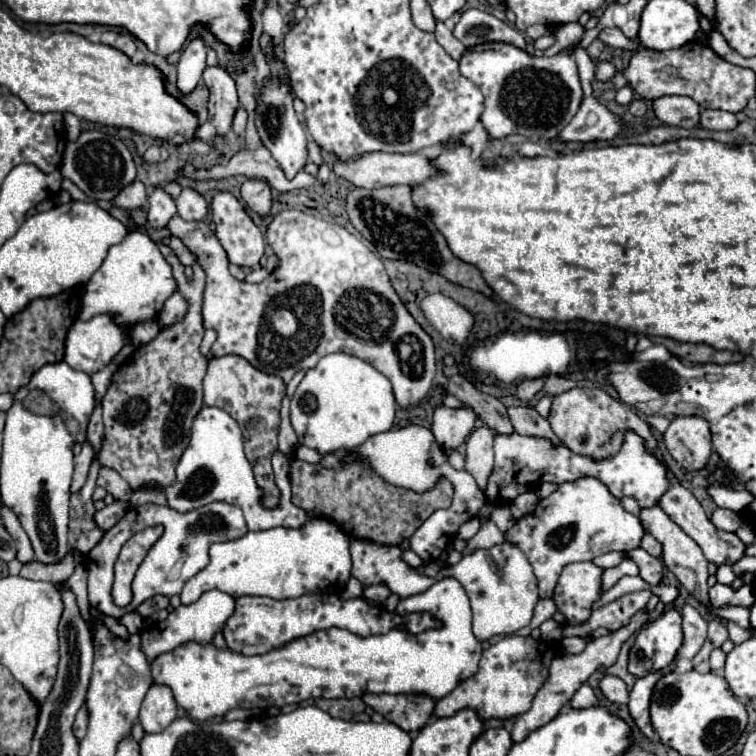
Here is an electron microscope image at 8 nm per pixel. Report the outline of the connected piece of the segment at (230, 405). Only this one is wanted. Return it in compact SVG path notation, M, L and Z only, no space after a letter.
M223 355L211 357L207 375L203 379L205 391L205 405L213 405L225 409L243 431L245 439L245 457L249 459L257 485L263 489L263 505L275 507L279 501L279 491L273 483L273 469L271 469L271 455L277 451L277 433L279 433L279 407L281 399L285 397L285 383L277 375L261 373L245 357L239 355Z

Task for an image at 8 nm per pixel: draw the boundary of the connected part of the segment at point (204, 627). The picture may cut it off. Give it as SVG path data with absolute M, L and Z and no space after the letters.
M205 591L195 603L191 605L179 605L175 611L169 613L169 617L153 627L143 629L141 635L141 651L145 653L147 661L153 663L155 657L159 657L161 653L169 653L173 649L177 649L177 645L183 645L187 641L197 641L199 645L207 645L213 641L215 633L223 631L225 621L233 615L235 609L235 599L223 591Z

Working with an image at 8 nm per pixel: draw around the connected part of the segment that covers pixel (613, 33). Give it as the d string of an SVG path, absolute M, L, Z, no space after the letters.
M615 27L615 29L605 29L605 31L601 31L599 39L601 39L603 43L615 47L615 49L629 49L629 51L635 51L635 49L639 47L639 41L637 41L637 39L625 37L625 33L621 33L621 29L617 29L617 27Z

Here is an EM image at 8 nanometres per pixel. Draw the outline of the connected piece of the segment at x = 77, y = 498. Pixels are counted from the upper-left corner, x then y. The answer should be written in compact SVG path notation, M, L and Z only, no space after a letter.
M93 459L89 477L85 487L71 495L71 507L69 507L69 545L77 551L81 551L83 555L87 555L103 537L103 531L95 525L93 521L93 489L95 489L95 481L97 481L97 473L99 473L101 463L97 459Z

